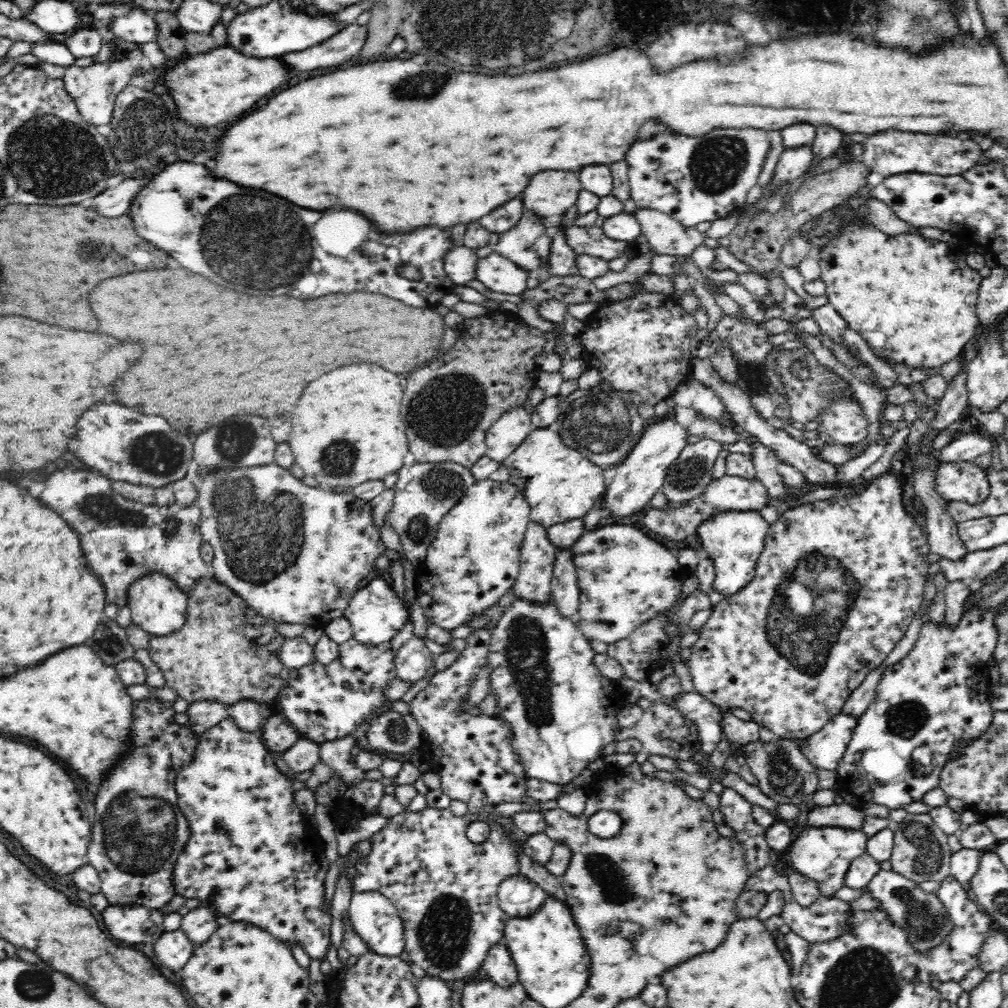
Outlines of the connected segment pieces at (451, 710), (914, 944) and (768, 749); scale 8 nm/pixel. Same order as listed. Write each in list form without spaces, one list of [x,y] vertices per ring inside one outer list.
[[[478,630],[472,638],[468,638],[468,646],[458,656],[458,659],[445,671],[436,672],[430,679],[426,688],[419,691],[408,702],[409,712],[422,727],[424,741],[430,742],[430,752],[433,760],[428,762],[429,770],[440,775],[442,792],[450,797],[450,800],[461,800],[467,804],[467,809],[472,815],[480,816],[484,808],[493,809],[504,803],[509,804],[511,809],[524,807],[524,799],[527,797],[527,780],[524,767],[520,763],[520,755],[512,747],[511,728],[499,715],[488,716],[479,710],[479,704],[468,709],[463,705],[469,698],[469,685],[474,682],[480,673],[482,666],[487,663],[491,631]]]
[[[880,869],[878,874],[872,877],[866,889],[870,898],[879,902],[877,910],[884,911],[888,915],[888,921],[904,931],[906,941],[916,953],[925,953],[927,950],[936,948],[951,934],[953,922],[944,903],[938,899],[936,893],[922,890],[916,881],[892,869]]]
[[[777,738],[772,743],[760,741],[744,746],[747,764],[758,779],[758,787],[775,802],[802,804],[808,797],[820,791],[818,775],[814,765],[801,754],[801,750],[790,739]]]

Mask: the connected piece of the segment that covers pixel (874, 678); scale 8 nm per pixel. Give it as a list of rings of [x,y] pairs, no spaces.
[[[880,664],[871,670],[865,677],[864,682],[856,688],[842,706],[842,713],[860,717],[876,699],[876,688],[886,672],[886,665]]]

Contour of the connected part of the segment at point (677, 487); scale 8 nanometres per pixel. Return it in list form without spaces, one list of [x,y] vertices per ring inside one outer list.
[[[700,439],[682,448],[678,458],[665,470],[661,490],[669,502],[692,500],[702,494],[702,490],[712,482],[712,469],[719,455],[724,455],[724,442]]]

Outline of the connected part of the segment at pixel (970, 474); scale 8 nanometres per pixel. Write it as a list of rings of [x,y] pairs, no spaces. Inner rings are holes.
[[[973,461],[942,463],[937,469],[934,489],[944,500],[980,504],[989,495],[989,482],[982,467]]]

